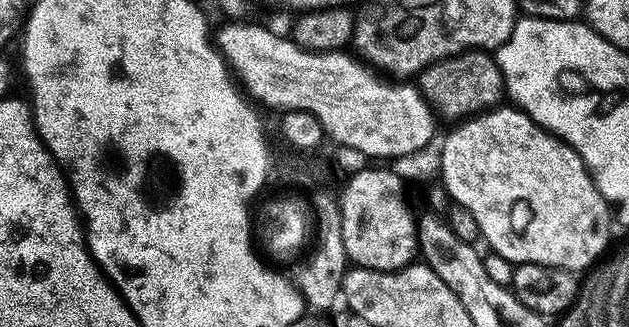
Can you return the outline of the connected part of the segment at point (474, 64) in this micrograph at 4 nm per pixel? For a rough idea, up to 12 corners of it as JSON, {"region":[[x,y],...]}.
{"region":[[470,49],[431,63],[415,84],[453,123],[506,96],[496,56]]}

